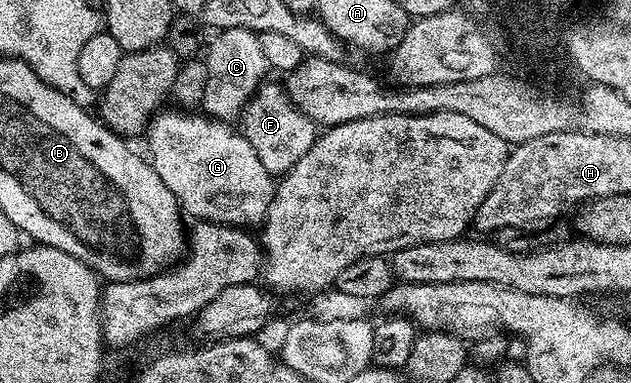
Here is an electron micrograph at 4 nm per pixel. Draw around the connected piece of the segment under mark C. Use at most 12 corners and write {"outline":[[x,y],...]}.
{"outline":[[223,29],[203,52],[200,107],[229,122],[266,79],[260,35]]}

